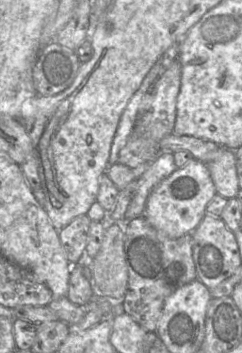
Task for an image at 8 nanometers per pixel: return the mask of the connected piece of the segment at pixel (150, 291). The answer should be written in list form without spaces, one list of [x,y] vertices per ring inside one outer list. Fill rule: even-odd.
[[[144,216],[124,222],[124,231],[124,254],[128,269],[128,287],[122,299],[124,313],[130,315],[147,332],[155,332],[165,300],[177,289],[197,279],[192,250],[193,238],[191,234],[170,238],[154,228]]]

